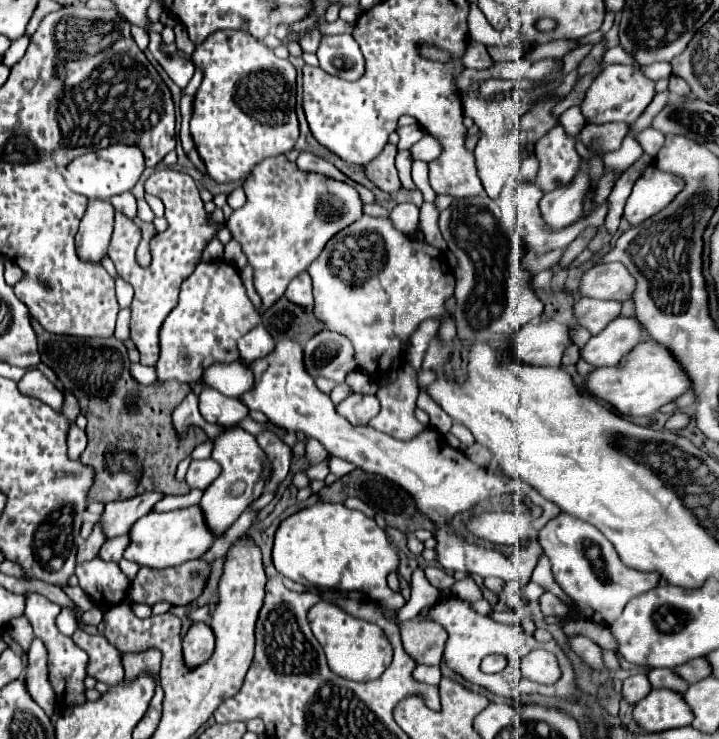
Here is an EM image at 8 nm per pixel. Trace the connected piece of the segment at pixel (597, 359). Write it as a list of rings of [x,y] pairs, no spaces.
[[[620,316],[610,322],[604,332],[592,336],[580,356],[594,366],[614,366],[630,352],[630,348],[642,342],[642,332],[644,326],[636,318]]]

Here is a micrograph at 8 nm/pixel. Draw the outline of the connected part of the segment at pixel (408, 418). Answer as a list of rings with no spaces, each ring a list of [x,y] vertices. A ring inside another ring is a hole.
[[[402,364],[398,370],[398,380],[378,390],[376,396],[382,404],[382,410],[368,422],[374,430],[390,434],[398,440],[414,438],[424,430],[424,426],[414,416],[418,398],[418,384],[414,382],[416,374],[416,368]]]

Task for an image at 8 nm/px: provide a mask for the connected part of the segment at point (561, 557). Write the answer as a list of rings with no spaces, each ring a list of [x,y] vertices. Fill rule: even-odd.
[[[560,512],[538,534],[538,542],[550,558],[552,572],[560,588],[574,600],[584,618],[592,622],[614,622],[622,614],[628,600],[658,586],[656,572],[640,572],[626,566],[608,538],[594,526]]]

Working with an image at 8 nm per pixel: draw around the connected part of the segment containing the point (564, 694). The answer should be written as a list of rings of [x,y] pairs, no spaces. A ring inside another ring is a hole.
[[[448,596],[448,598],[440,598],[426,614],[426,618],[430,622],[436,622],[440,624],[450,636],[446,640],[446,646],[444,646],[444,662],[450,670],[454,670],[456,674],[460,674],[462,678],[466,678],[468,682],[480,686],[480,688],[486,688],[490,690],[492,694],[496,696],[516,696],[516,694],[544,694],[544,696],[554,696],[554,698],[560,698],[560,700],[568,700],[572,702],[576,698],[576,694],[580,692],[578,686],[574,683],[574,668],[572,668],[572,662],[570,658],[566,656],[566,652],[554,642],[538,642],[534,640],[534,636],[526,634],[522,630],[520,624],[502,624],[502,622],[496,622],[492,620],[490,616],[482,616],[478,614],[474,608],[472,608],[472,602],[468,600],[460,600],[456,596]],[[536,648],[544,648],[544,650],[550,650],[558,662],[560,662],[561,677],[556,681],[556,684],[552,686],[544,686],[544,684],[538,684],[538,682],[530,682],[526,680],[524,676],[520,676],[520,662],[522,658],[536,650]],[[488,654],[502,654],[508,658],[508,668],[504,668],[502,672],[498,674],[484,674],[480,670],[480,662],[484,656]],[[518,678],[518,684],[514,684]]]

